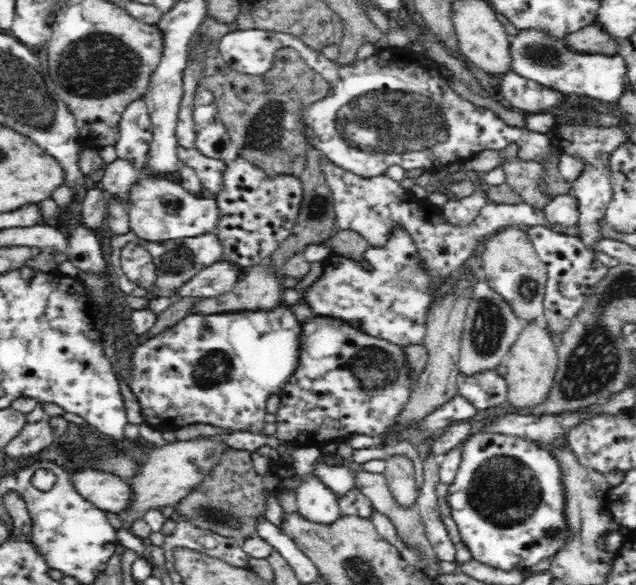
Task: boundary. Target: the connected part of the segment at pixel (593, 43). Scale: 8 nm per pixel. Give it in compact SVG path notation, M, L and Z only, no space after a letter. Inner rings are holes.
M600 23L587 24L586 27L567 34L567 40L578 51L599 53L610 57L619 55L620 38L612 35L608 28Z

